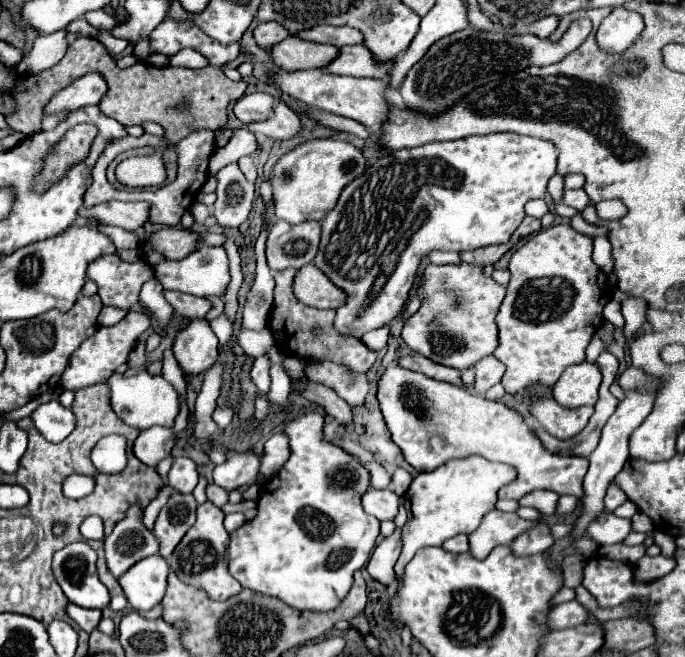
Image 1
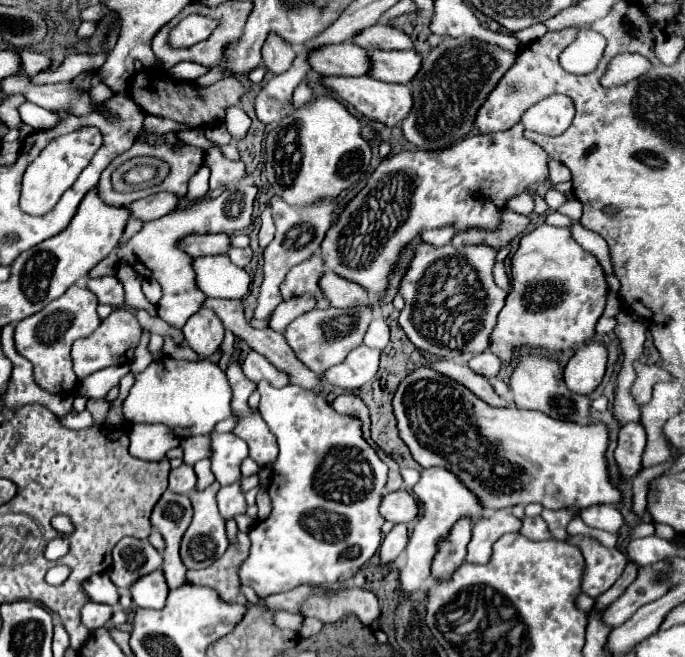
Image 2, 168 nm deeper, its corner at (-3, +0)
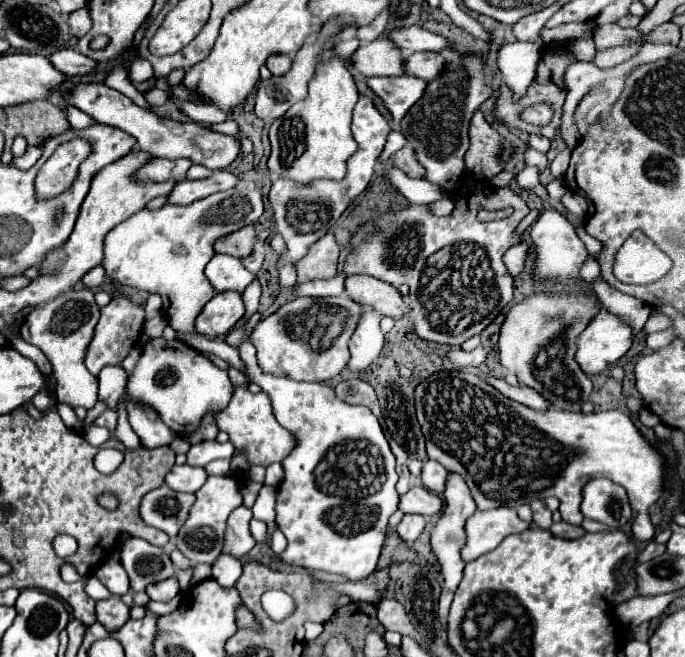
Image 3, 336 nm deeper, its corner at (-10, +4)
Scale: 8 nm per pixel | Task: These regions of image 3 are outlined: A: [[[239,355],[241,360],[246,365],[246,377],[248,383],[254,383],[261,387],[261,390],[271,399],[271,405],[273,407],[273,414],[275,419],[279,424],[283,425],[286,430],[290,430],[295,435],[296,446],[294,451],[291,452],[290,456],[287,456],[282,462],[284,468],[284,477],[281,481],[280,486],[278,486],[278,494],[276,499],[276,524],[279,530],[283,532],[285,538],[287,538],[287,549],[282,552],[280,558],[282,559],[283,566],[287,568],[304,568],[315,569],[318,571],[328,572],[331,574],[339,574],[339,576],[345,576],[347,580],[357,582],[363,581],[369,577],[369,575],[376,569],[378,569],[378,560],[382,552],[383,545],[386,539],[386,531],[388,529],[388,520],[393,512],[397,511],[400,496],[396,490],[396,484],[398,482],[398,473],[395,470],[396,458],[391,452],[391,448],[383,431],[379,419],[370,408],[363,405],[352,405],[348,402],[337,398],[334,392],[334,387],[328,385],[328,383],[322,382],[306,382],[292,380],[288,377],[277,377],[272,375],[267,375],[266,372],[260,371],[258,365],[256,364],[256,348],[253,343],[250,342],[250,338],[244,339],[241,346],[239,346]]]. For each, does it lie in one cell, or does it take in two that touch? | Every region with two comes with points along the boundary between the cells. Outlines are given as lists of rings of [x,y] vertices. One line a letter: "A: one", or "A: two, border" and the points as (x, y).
A: one

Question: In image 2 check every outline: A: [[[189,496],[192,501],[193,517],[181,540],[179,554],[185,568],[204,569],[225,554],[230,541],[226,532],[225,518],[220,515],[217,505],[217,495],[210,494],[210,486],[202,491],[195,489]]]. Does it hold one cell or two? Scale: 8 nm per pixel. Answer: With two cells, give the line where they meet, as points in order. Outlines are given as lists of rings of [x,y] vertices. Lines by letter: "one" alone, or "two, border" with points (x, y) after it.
A: one

